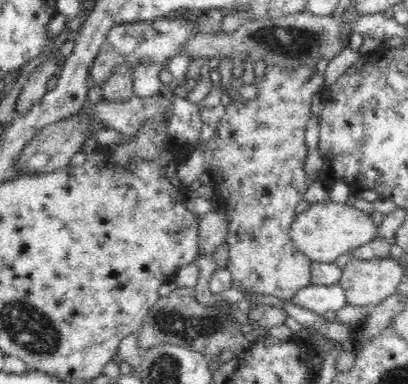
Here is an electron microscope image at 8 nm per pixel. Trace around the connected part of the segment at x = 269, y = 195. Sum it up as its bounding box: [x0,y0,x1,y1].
[205,66,324,301]

